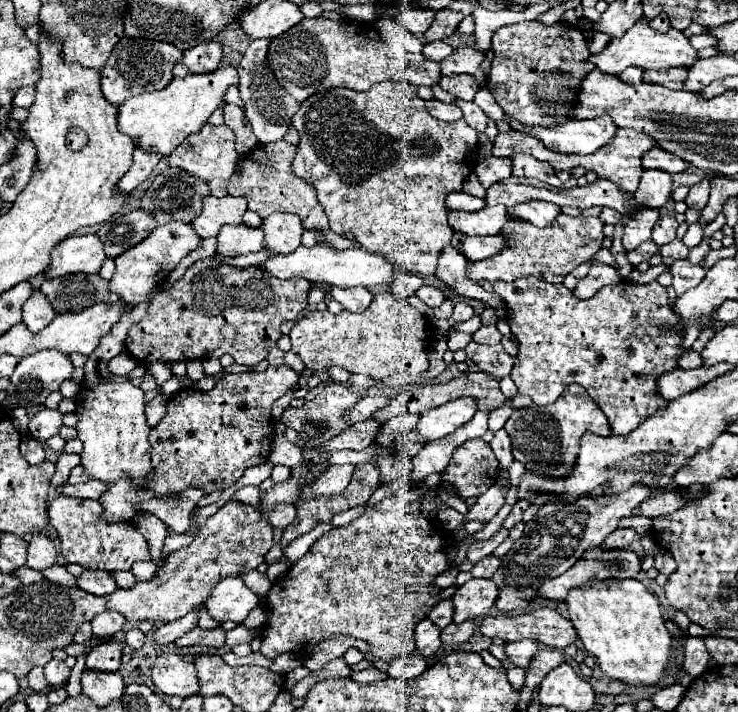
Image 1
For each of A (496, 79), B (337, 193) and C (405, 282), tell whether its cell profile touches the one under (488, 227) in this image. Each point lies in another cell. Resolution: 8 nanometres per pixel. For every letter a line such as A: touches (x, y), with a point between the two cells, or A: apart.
A: apart
B: touches (448, 223)
C: apart

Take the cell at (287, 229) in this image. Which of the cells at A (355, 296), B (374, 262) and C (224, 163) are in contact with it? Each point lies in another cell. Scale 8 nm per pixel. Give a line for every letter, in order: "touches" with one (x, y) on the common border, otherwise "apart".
A: apart
B: touches (288, 253)
C: apart

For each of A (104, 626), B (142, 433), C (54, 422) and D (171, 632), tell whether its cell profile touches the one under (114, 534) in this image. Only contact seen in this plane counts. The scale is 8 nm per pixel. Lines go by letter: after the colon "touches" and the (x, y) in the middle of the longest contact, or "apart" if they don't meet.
A: apart
B: touches (106, 519)
C: apart
D: apart

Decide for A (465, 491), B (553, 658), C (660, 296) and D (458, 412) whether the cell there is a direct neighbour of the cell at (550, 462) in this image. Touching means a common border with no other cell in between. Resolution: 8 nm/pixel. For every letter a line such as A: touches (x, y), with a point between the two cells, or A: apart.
A: apart
B: apart
C: touches (588, 395)
D: apart

